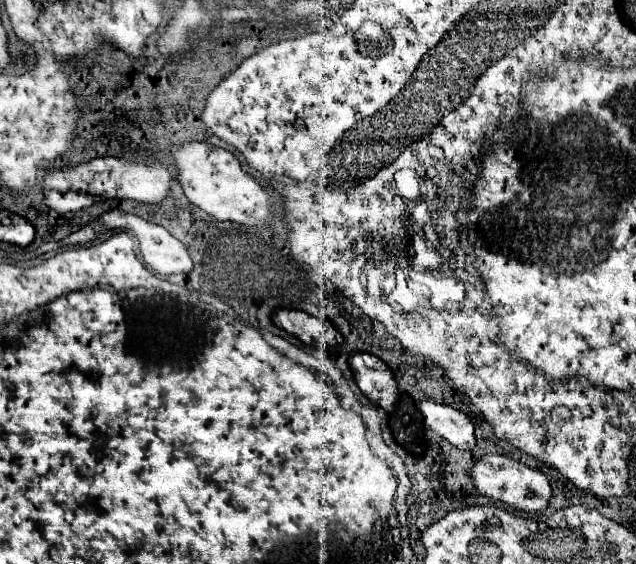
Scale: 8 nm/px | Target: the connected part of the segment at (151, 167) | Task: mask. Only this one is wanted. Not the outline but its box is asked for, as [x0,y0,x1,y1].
[44,158,172,214]

